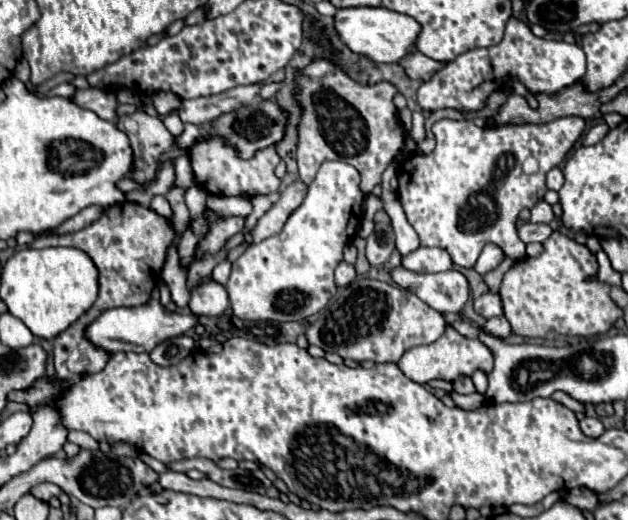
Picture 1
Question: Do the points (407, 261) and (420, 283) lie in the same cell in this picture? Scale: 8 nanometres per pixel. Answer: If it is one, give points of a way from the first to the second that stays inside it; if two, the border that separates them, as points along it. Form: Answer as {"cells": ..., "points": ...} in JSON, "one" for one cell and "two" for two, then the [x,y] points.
{"cells":"two","points":[[401,266],[406,270],[411,270],[412,272],[419,273],[445,272],[446,270],[451,270],[454,267]]}

